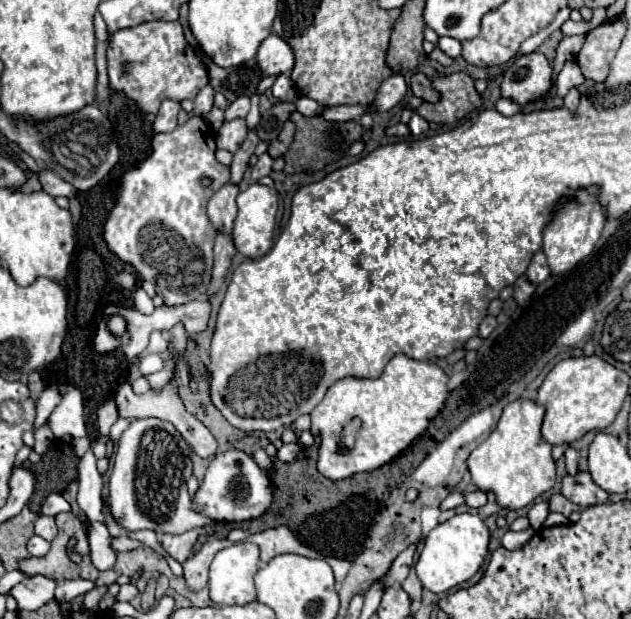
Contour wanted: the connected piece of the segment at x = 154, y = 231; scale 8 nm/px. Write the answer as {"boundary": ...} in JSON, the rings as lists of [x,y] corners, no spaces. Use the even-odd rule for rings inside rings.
{"boundary":[[[191,116],[173,132],[155,134],[151,154],[137,168],[121,176],[115,208],[105,222],[103,236],[109,250],[133,268],[143,268],[141,276],[155,282],[155,290],[167,306],[179,306],[187,300],[203,298],[203,292],[207,292],[211,282],[215,228],[207,216],[207,202],[225,182],[229,182],[229,168],[215,160],[216,148],[211,126],[199,116]],[[203,178],[209,178],[211,186],[203,186]]]}

